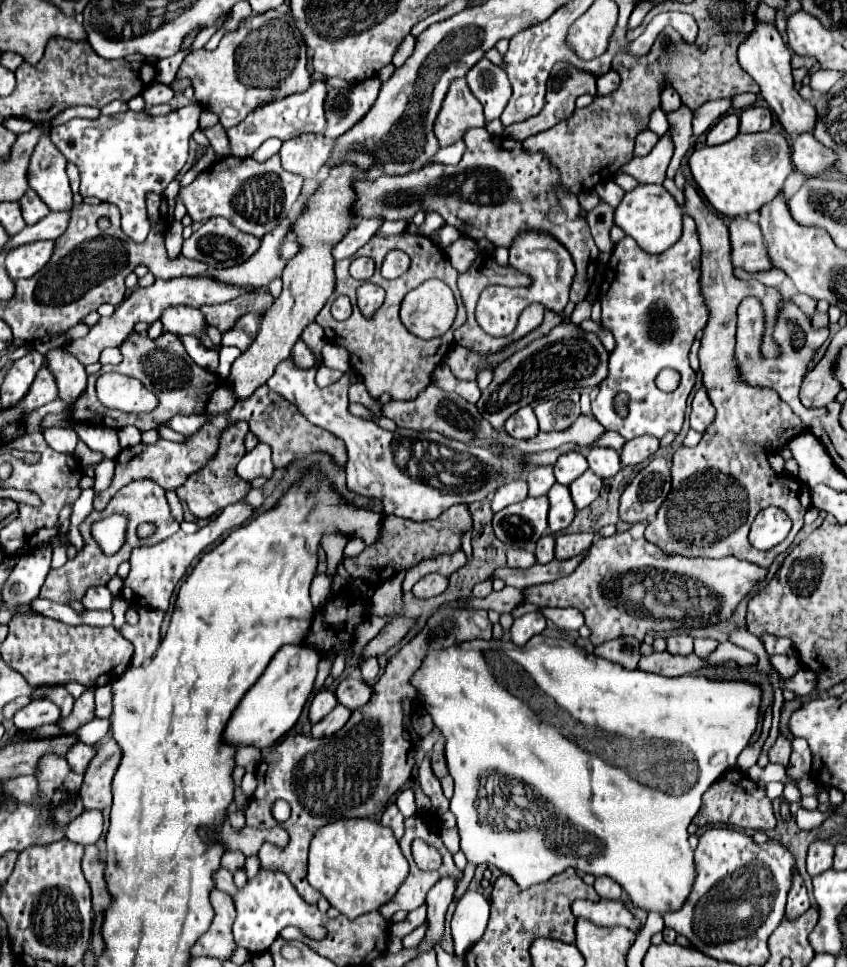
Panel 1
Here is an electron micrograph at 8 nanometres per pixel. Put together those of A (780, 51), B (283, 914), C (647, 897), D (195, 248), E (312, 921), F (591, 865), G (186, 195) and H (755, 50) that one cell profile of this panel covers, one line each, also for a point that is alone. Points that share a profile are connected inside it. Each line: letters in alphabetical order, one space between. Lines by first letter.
A H
B E
C F
D
G

